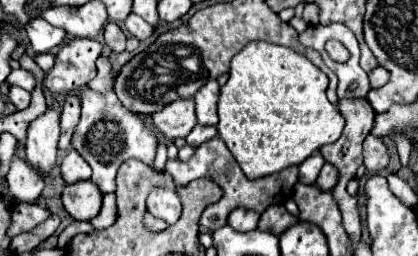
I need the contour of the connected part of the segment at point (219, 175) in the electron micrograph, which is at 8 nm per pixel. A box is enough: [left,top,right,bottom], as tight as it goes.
[165,137,299,231]

